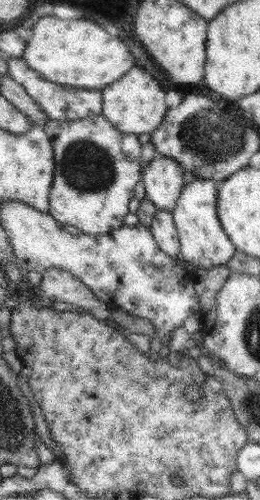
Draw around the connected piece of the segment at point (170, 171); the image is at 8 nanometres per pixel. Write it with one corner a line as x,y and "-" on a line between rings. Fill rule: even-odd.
158,155
142,172
141,182
145,186
145,198
157,210
171,212
185,185
182,175
185,170
169,156

